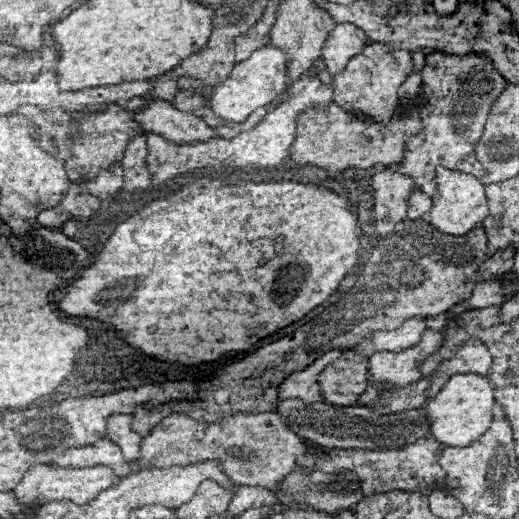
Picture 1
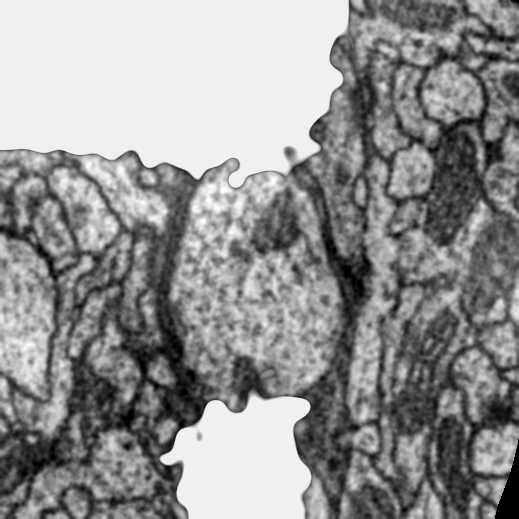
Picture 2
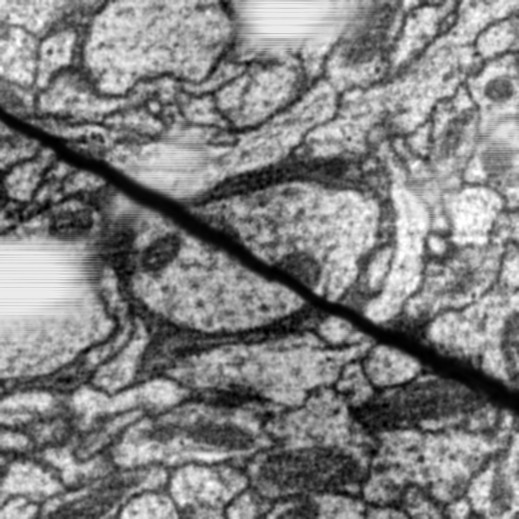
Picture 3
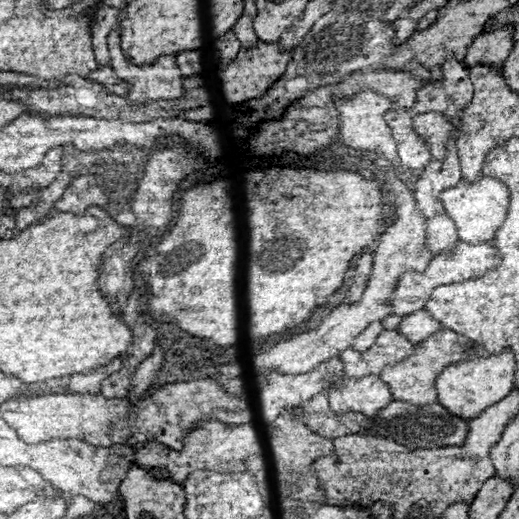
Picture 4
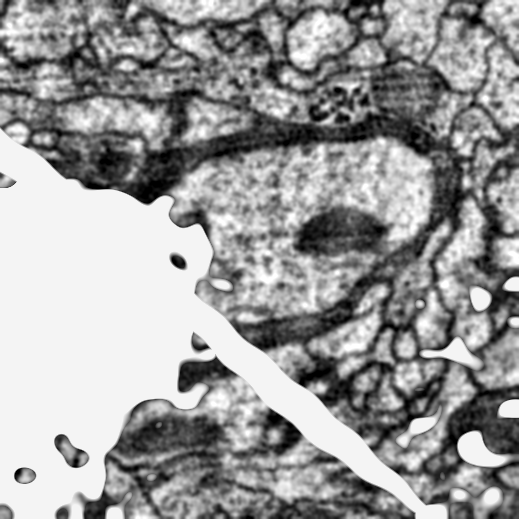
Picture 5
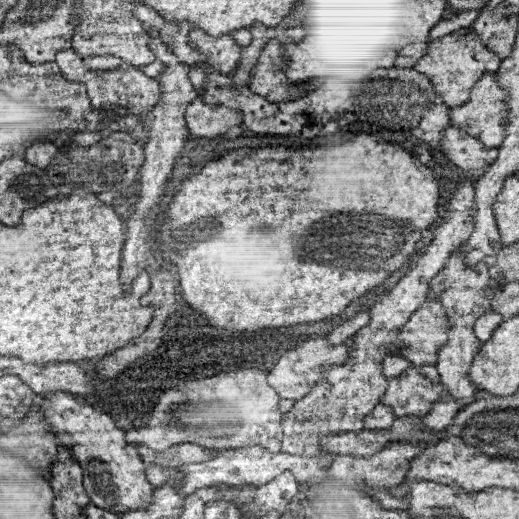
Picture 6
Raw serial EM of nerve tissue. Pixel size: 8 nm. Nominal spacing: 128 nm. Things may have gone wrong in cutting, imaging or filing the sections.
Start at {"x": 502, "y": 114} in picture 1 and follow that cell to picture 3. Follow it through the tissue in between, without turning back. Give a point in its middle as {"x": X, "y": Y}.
{"x": 500, "y": 159}

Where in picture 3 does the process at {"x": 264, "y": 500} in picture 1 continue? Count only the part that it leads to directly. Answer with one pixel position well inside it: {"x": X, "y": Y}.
{"x": 250, "y": 506}

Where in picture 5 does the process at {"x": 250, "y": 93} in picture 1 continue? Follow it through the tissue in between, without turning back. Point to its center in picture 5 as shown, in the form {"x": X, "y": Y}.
{"x": 319, "y": 37}

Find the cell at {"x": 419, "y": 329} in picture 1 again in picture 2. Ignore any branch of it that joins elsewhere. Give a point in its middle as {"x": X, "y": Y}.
{"x": 383, "y": 250}

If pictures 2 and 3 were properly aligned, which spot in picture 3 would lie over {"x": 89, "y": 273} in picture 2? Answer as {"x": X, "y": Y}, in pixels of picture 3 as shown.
{"x": 190, "y": 118}

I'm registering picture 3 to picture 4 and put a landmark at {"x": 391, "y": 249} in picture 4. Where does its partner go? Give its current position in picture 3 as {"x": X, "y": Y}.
{"x": 398, "y": 259}

